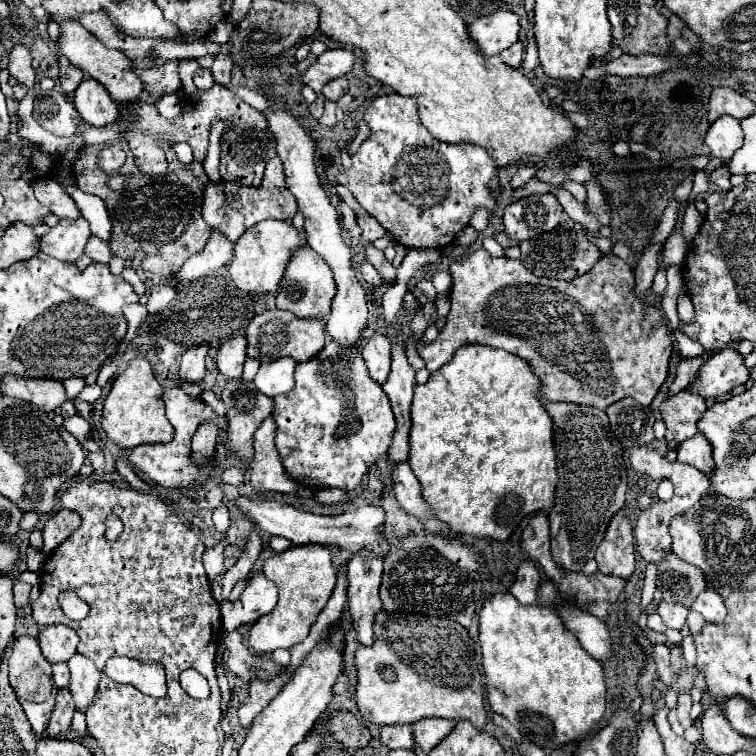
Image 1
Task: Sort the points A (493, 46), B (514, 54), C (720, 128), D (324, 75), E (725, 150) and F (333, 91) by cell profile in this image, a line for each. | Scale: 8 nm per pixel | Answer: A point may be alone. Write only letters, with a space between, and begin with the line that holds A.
A
B
C E
D
F

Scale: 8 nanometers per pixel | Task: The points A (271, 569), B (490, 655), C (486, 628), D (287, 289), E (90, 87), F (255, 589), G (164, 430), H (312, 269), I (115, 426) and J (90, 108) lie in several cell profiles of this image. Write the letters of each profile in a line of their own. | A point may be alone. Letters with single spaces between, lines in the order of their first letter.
A
B C
D H
E J
F
G I

